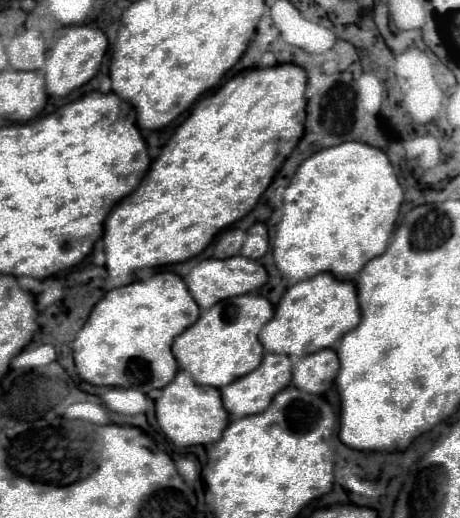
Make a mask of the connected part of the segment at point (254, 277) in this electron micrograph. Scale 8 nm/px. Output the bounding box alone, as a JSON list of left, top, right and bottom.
[185,255,267,311]

